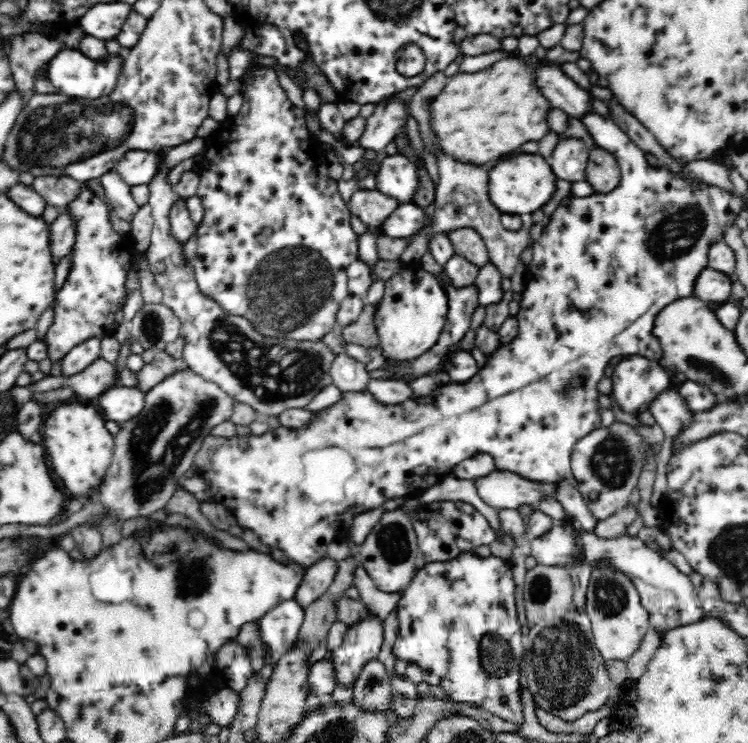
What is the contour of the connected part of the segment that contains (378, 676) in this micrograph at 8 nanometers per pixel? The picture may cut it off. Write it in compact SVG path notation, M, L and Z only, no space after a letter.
M377 658L364 666L353 686L352 704L363 712L388 714L391 709L393 692L390 675L384 663Z

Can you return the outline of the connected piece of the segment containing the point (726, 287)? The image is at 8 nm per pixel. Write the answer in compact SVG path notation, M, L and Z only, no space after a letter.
M706 267L694 280L692 295L703 301L723 304L730 298L731 290L732 281L729 275Z

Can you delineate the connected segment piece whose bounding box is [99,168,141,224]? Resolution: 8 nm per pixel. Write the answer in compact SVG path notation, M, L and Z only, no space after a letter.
M112 168L112 170L100 176L99 180L104 187L104 194L106 194L115 215L131 224L138 208L141 207L132 199L130 193L132 186L118 174L116 168Z

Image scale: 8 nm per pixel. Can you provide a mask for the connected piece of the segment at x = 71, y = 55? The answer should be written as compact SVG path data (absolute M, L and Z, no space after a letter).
M62 49L44 70L48 74L48 81L54 85L58 93L75 98L86 100L97 100L104 96L109 96L115 88L120 74L120 64L122 64L122 52L110 54L107 61L90 60L91 57L84 56L84 53L77 49Z

